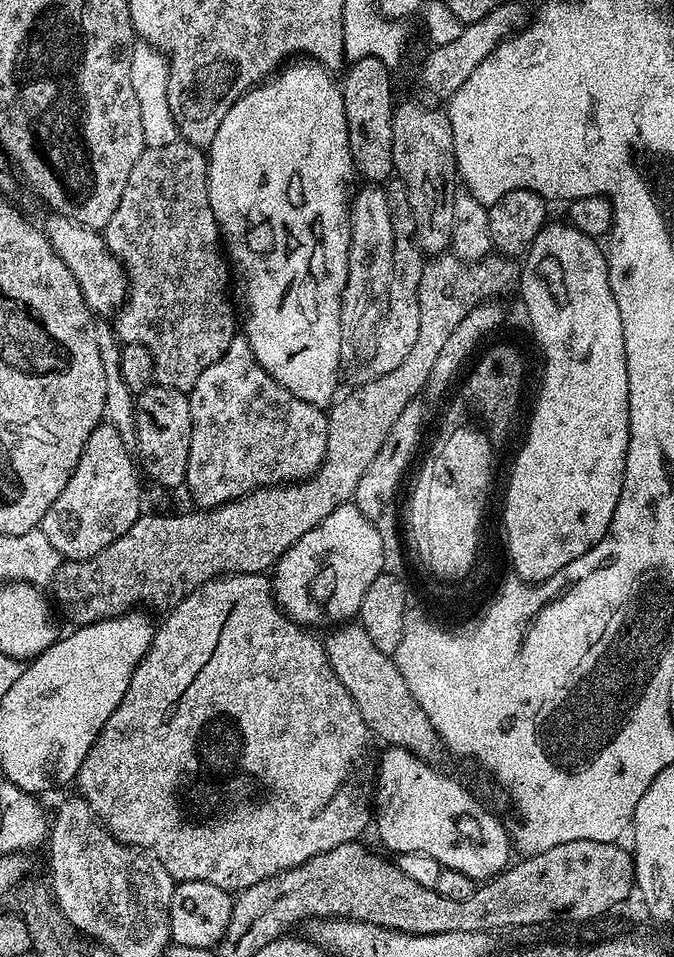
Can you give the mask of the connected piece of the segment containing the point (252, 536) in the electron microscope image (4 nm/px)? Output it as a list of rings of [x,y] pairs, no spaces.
[[[436,254],[424,265],[422,282],[418,282],[418,339],[410,354],[397,368],[381,376],[368,378],[365,384],[357,386],[353,392],[339,397],[327,409],[328,433],[326,434],[326,458],[322,466],[313,476],[306,480],[298,480],[291,484],[277,484],[271,488],[255,488],[236,500],[220,504],[216,508],[195,510],[196,512],[180,512],[177,516],[148,516],[142,514],[106,550],[98,550],[94,558],[85,560],[64,560],[60,569],[56,571],[50,588],[56,591],[56,600],[69,620],[69,625],[83,626],[113,620],[123,612],[130,612],[143,606],[145,609],[164,608],[171,610],[178,606],[198,586],[216,580],[219,576],[233,576],[234,574],[261,574],[275,569],[276,563],[302,538],[302,534],[310,534],[322,518],[334,514],[338,506],[352,500],[354,490],[358,490],[358,481],[370,466],[374,454],[382,450],[382,442],[386,442],[386,434],[390,434],[390,426],[398,419],[398,414],[406,410],[417,399],[419,392],[423,393],[428,387],[430,370],[434,370],[434,361],[438,358],[438,350],[450,338],[454,326],[474,310],[474,306],[485,302],[495,301],[496,296],[508,292],[520,283],[518,264],[513,257],[491,254],[478,261],[464,261],[453,254]]]

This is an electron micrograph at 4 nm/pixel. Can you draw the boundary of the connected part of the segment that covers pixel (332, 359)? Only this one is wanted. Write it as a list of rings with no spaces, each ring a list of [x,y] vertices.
[[[300,58],[287,66],[281,67],[274,78],[257,84],[226,110],[226,118],[222,118],[222,126],[214,134],[211,144],[206,149],[208,157],[208,193],[210,194],[210,210],[214,210],[216,224],[220,228],[222,247],[230,261],[230,272],[234,277],[234,288],[240,291],[244,299],[244,316],[242,312],[242,335],[250,342],[250,350],[254,350],[254,358],[294,398],[302,398],[302,402],[310,402],[321,410],[327,409],[337,399],[336,387],[340,384],[340,307],[342,306],[342,290],[348,277],[348,257],[350,256],[350,234],[352,233],[352,214],[350,211],[350,191],[348,183],[354,180],[352,155],[350,154],[350,138],[346,130],[346,114],[344,113],[344,94],[339,83],[332,81],[333,73],[323,64],[308,58]]]

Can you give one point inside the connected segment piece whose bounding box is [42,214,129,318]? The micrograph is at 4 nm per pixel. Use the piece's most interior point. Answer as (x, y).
(100, 275)

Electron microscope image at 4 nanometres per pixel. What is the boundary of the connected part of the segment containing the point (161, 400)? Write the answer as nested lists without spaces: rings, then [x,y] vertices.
[[[153,383],[151,388],[142,390],[135,397],[135,402],[136,443],[134,448],[138,453],[143,475],[147,479],[149,476],[154,483],[161,484],[164,488],[176,488],[179,484],[181,487],[186,481],[192,433],[188,393],[179,392],[173,388],[163,388],[162,385]]]

